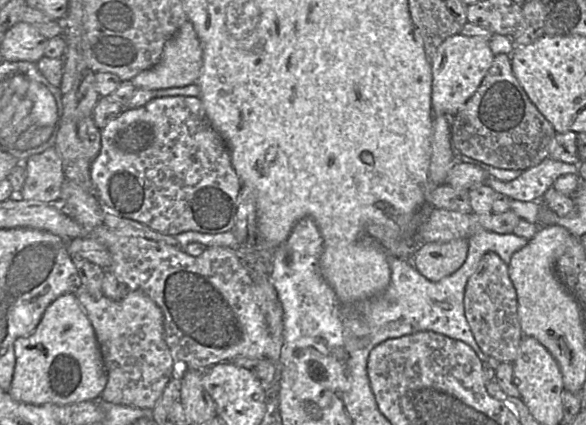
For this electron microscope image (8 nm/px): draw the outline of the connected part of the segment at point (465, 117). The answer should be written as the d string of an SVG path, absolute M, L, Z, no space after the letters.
M503 53L494 55L492 65L487 71L485 77L482 79L478 89L459 109L459 111L452 117L451 126L452 145L456 152L459 152L460 154L471 157L478 161L484 162L496 168L507 170L525 170L527 168L538 165L542 160L549 156L550 143L554 139L556 133L557 132L552 126L552 124L541 114L537 107L532 103L532 101L529 99L528 95L518 82L517 78L515 77L512 70L511 55Z

